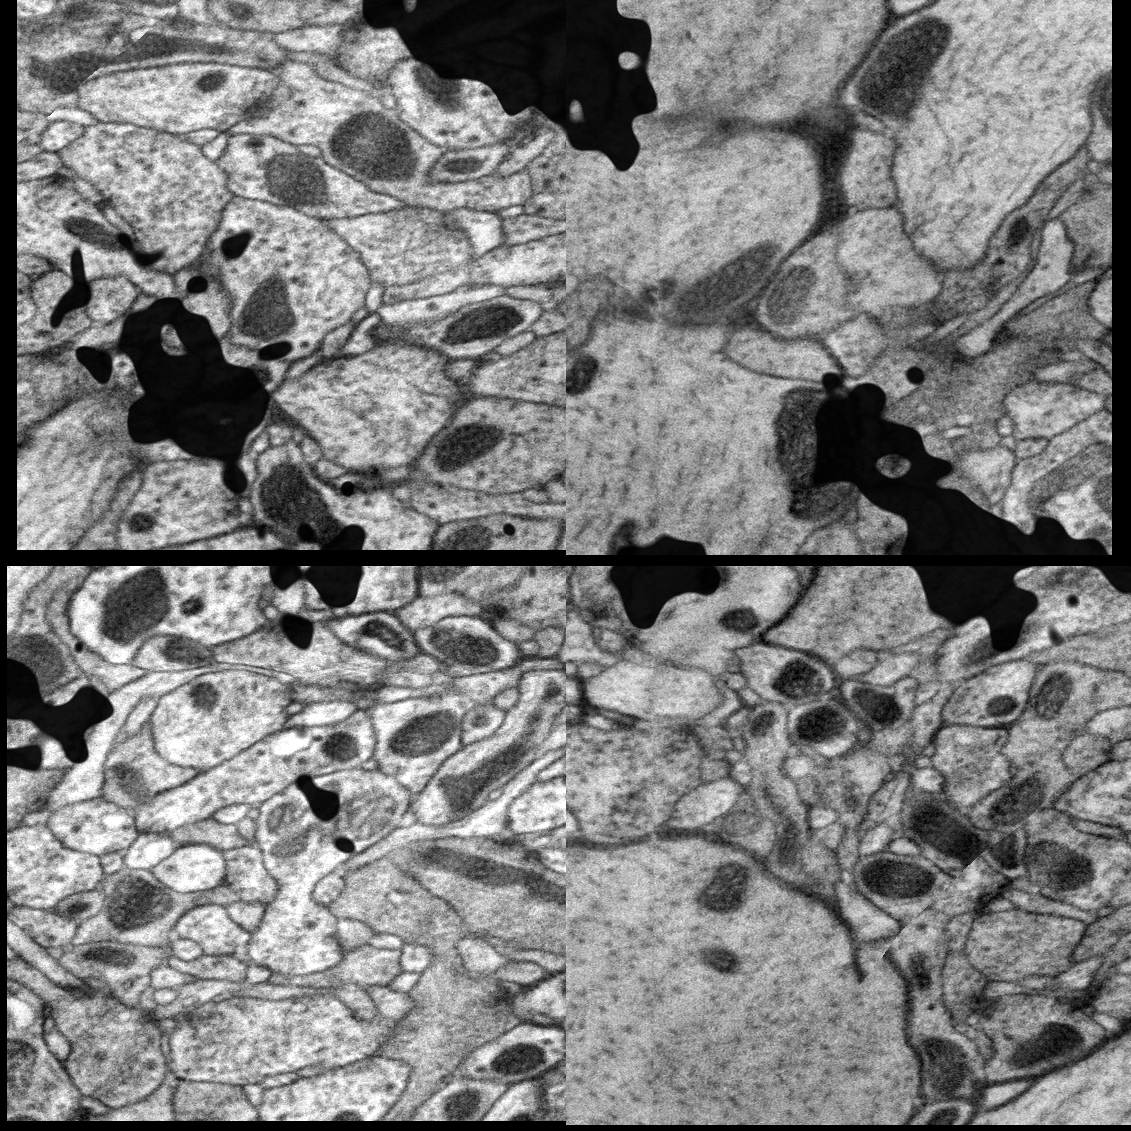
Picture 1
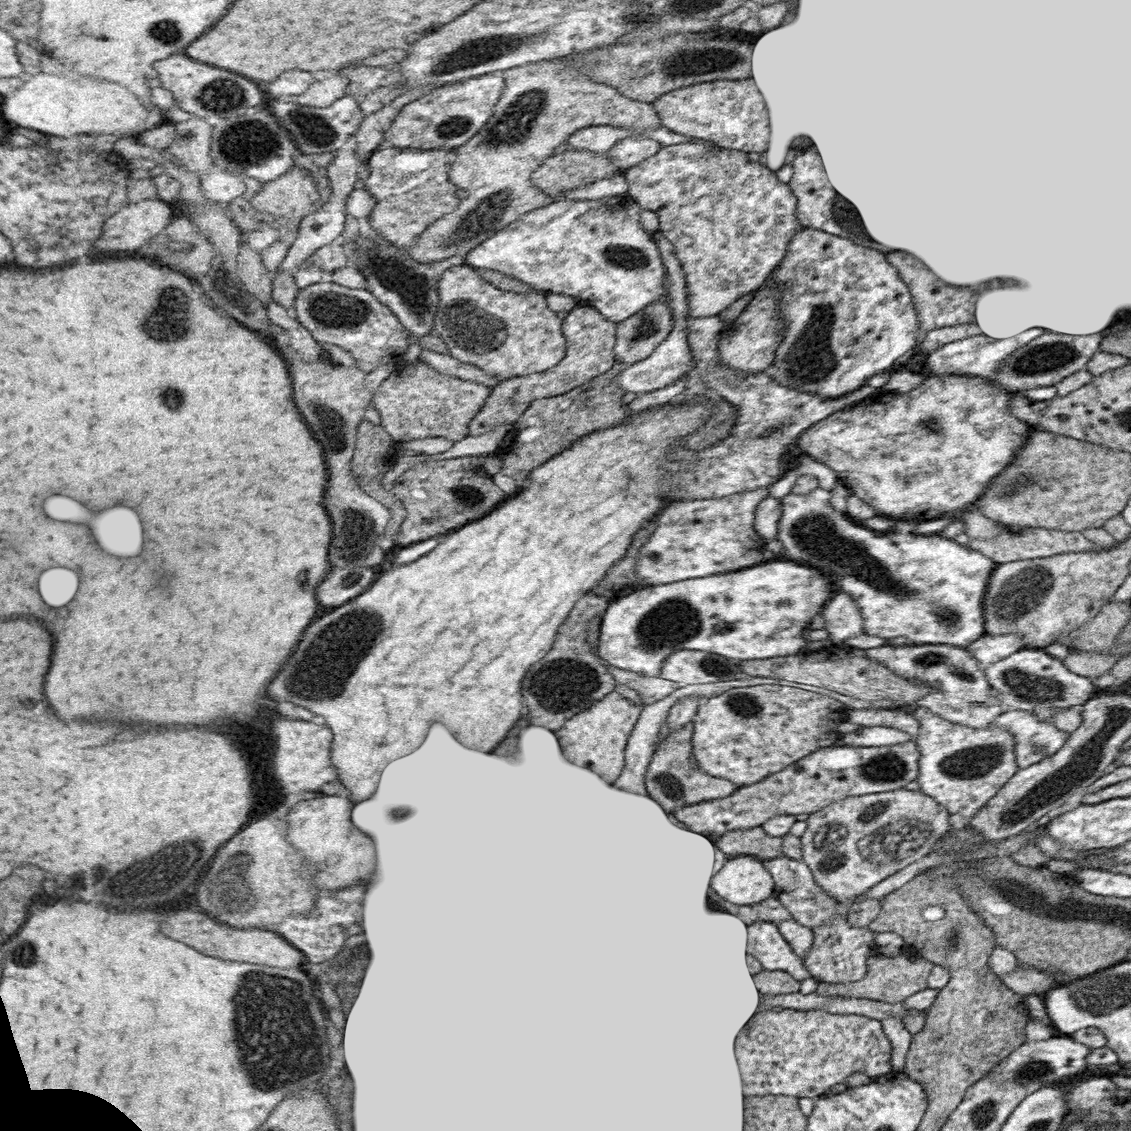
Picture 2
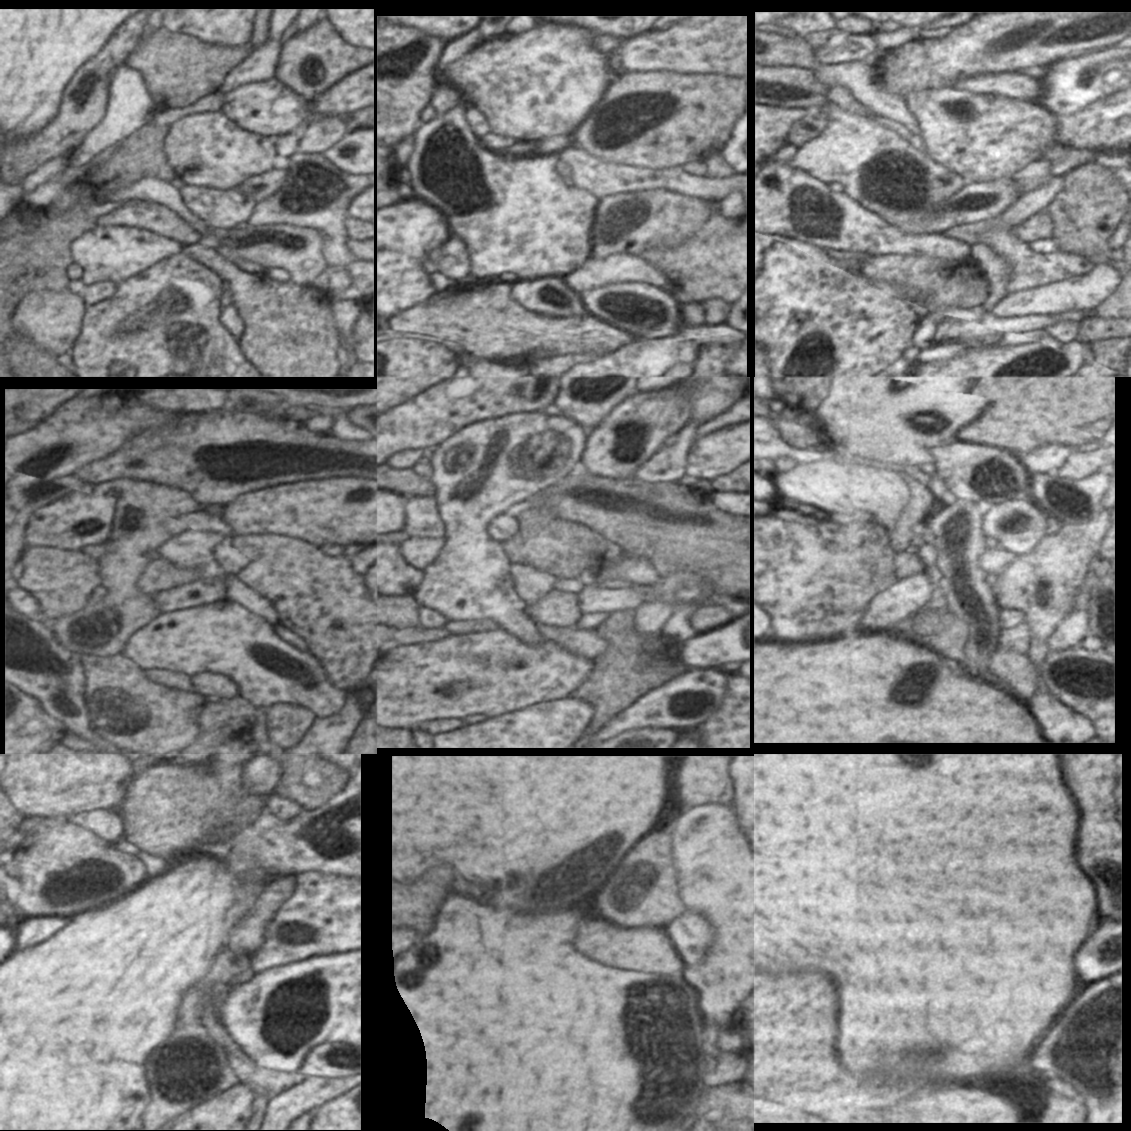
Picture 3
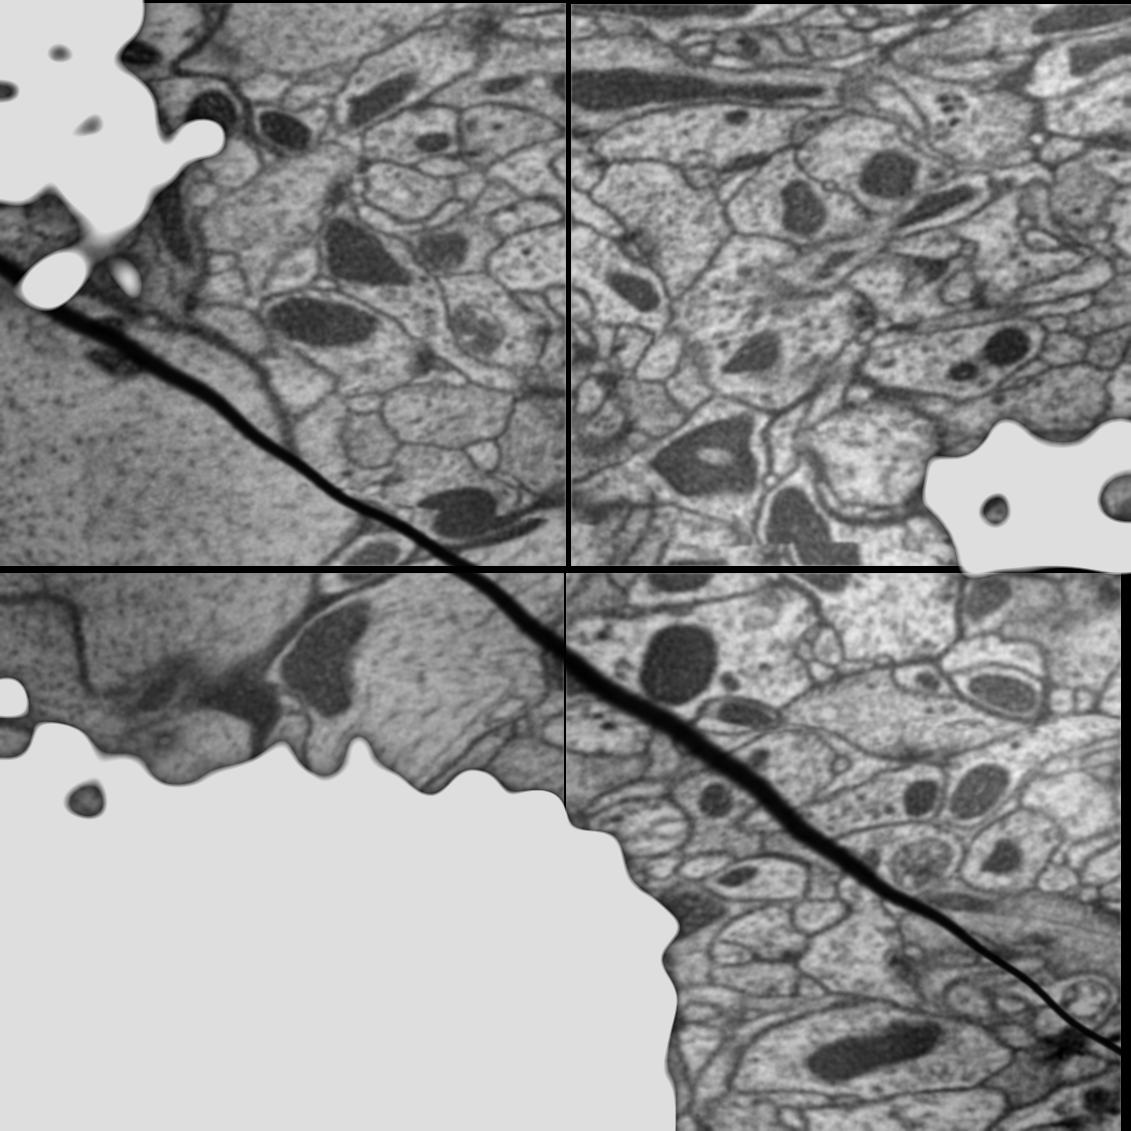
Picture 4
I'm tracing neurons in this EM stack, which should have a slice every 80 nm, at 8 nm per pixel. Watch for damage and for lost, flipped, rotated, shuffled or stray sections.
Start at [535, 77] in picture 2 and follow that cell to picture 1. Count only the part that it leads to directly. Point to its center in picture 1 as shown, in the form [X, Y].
[1067, 695]

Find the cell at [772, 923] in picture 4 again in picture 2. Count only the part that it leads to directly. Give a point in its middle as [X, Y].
[765, 941]

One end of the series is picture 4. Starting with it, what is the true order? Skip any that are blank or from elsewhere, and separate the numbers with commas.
4, 3, 1, 2

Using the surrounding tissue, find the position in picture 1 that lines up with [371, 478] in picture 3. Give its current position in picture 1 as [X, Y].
[219, 65]

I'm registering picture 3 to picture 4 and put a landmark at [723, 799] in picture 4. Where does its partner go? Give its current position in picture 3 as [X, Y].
[316, 75]

